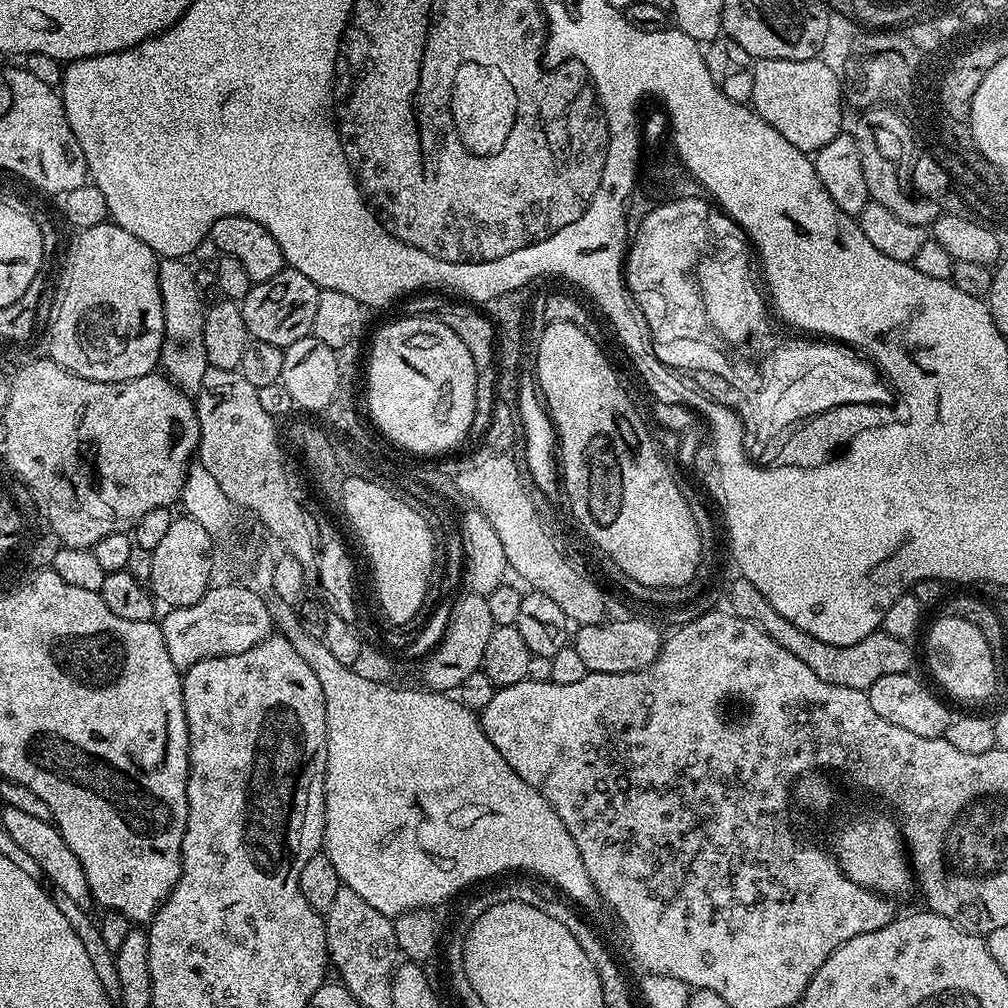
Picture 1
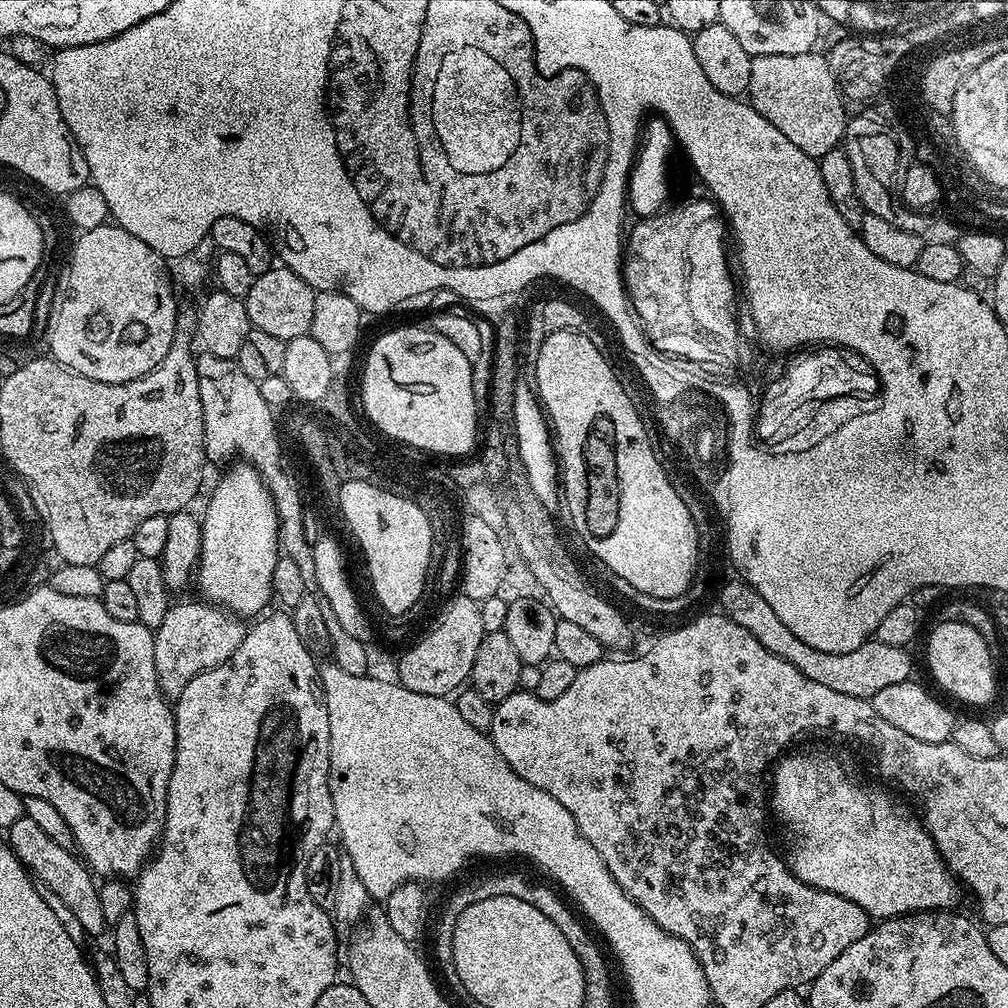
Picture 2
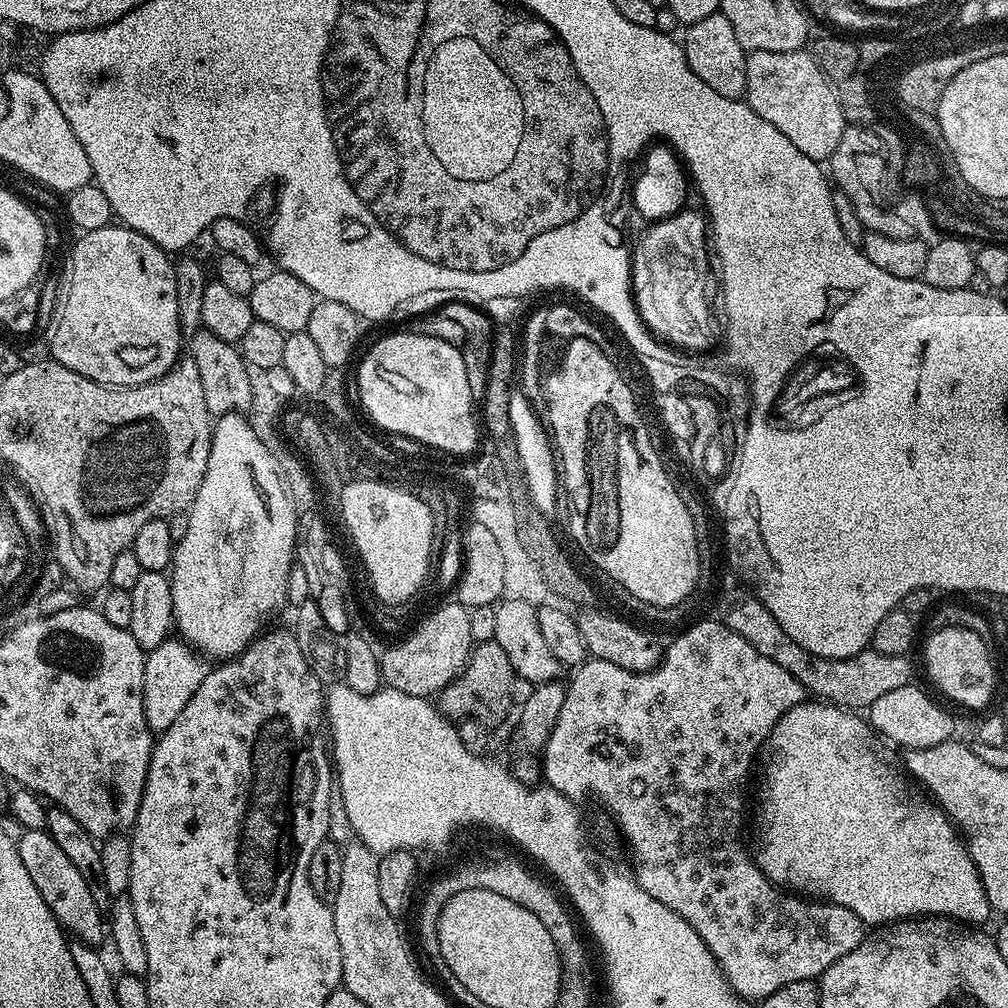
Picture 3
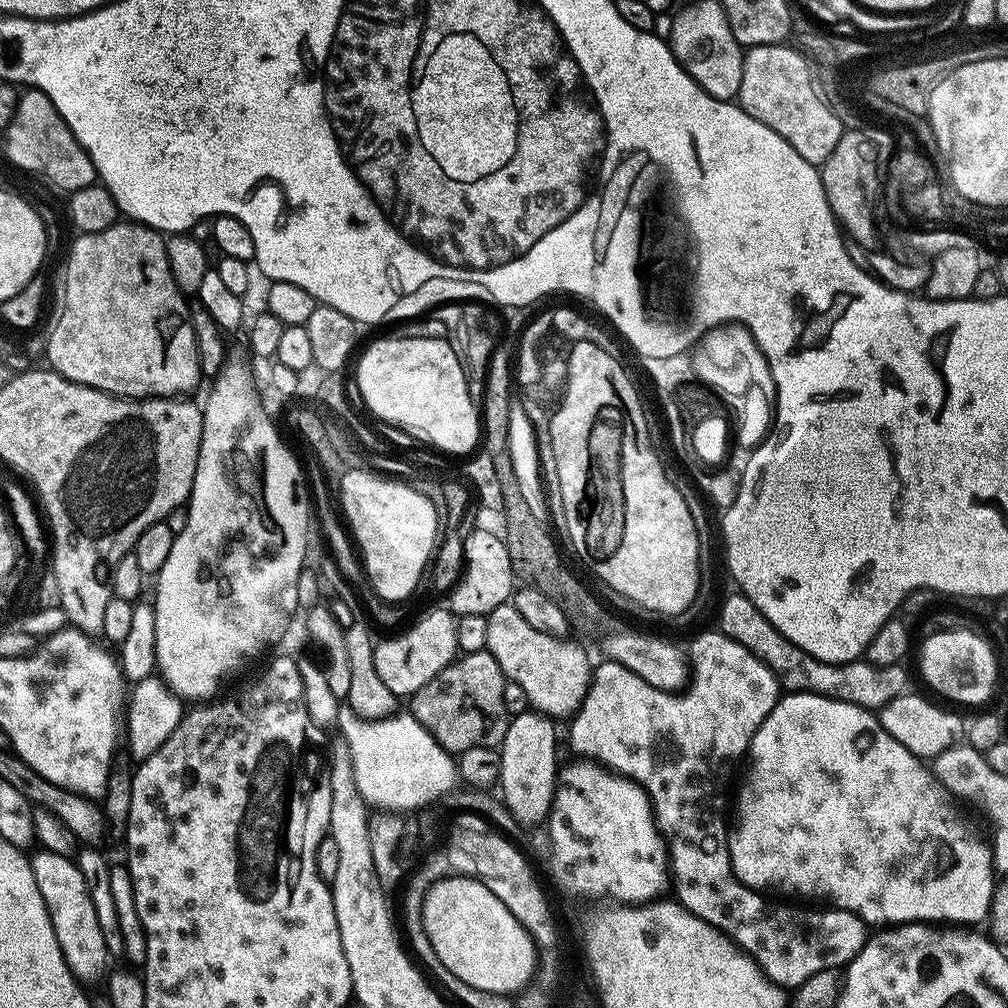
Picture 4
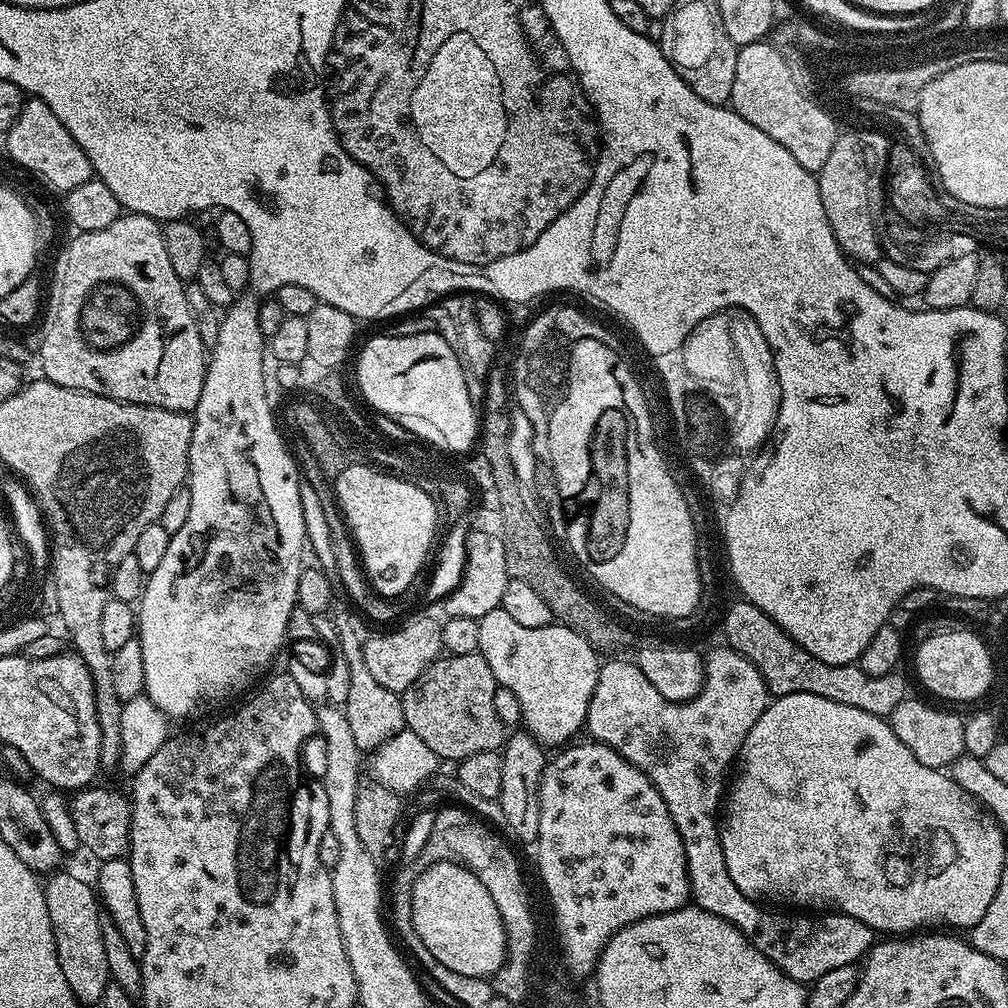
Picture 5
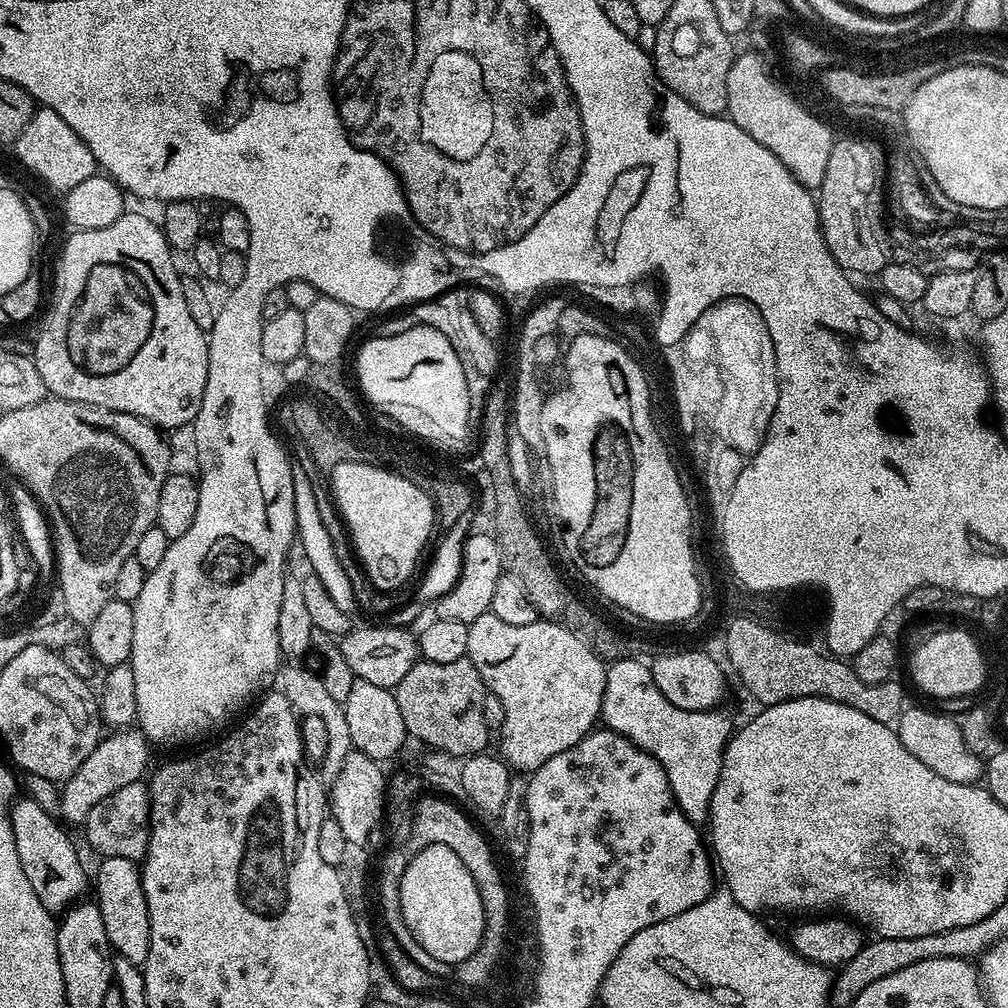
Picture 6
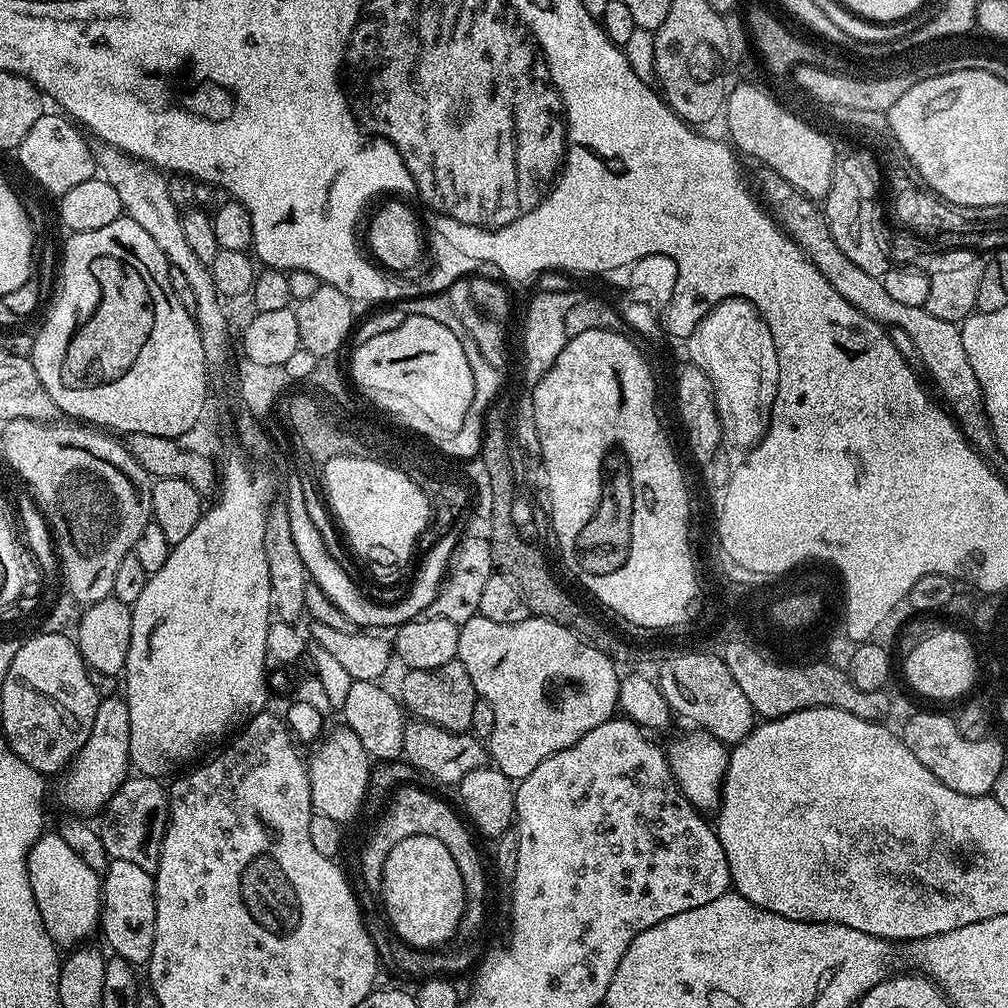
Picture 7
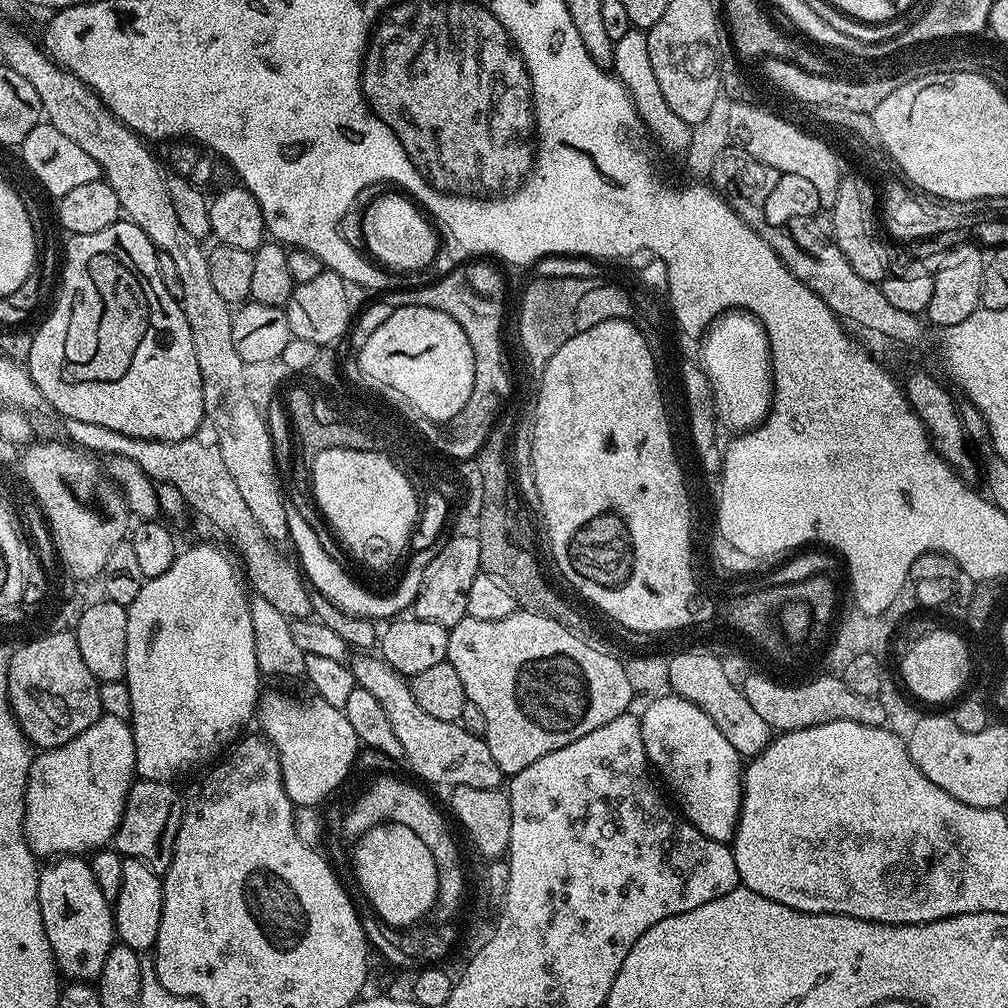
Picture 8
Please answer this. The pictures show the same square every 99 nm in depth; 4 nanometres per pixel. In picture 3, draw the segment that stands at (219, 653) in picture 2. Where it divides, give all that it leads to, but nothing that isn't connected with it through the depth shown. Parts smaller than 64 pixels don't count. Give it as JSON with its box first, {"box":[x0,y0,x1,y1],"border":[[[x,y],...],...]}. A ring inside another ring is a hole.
{"box":[142,638,210,734],"border":[[[169,638],[154,651],[144,657],[144,673],[142,674],[142,706],[146,714],[148,729],[153,734],[165,732],[174,723],[174,718],[182,714],[186,702],[202,686],[202,678],[210,671],[210,664],[191,644],[180,638]]]}

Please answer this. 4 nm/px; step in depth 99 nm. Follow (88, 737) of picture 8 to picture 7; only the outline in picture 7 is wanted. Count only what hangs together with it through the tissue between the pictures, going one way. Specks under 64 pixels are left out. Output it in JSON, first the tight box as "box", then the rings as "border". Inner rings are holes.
{"box":[59,695,130,818],"border":[[[123,695],[105,696],[100,701],[90,738],[59,777],[60,800],[69,813],[81,818],[99,813],[108,799],[120,789],[130,772],[130,710]]]}

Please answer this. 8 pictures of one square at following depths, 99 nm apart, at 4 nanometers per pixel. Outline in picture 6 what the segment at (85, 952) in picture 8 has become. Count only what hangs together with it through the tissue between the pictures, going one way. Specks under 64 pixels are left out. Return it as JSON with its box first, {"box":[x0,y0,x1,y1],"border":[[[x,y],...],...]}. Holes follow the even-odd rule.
{"box":[10,798,84,913],"border":[[[27,798],[20,799],[17,799],[10,809],[18,862],[30,886],[34,886],[38,902],[42,902],[42,906],[46,906],[50,913],[63,913],[83,897],[80,895],[84,892],[84,864],[80,861],[71,838],[64,833],[65,825],[56,816],[46,814],[46,810],[38,806],[38,802]]]}

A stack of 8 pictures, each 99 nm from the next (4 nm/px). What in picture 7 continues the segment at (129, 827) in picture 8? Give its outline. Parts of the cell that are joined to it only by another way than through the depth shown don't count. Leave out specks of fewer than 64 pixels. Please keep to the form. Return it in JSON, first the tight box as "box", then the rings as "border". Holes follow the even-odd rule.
{"box":[98,774,168,874],"border":[[[132,774],[125,779],[99,813],[98,831],[109,857],[134,862],[142,870],[155,874],[162,854],[162,838],[168,825],[168,788],[155,776]]]}

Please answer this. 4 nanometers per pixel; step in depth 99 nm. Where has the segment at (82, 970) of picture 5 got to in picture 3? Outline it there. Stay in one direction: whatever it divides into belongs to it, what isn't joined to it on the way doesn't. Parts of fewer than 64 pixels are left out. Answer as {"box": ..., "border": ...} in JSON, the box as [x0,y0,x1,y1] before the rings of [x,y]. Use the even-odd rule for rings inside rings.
{"box":[16,828,105,946],"border":[[[29,828],[19,834],[21,836],[16,840],[18,858],[22,858],[22,866],[26,866],[34,886],[38,886],[38,894],[42,894],[42,902],[50,906],[60,927],[86,944],[100,946],[103,940],[105,943],[105,913],[98,902],[94,902],[94,894],[90,894],[90,886],[86,886],[82,874],[78,874],[78,866],[74,866],[74,862],[66,858],[66,853],[58,846],[58,842],[54,842],[54,838],[50,838],[44,828]]]}

